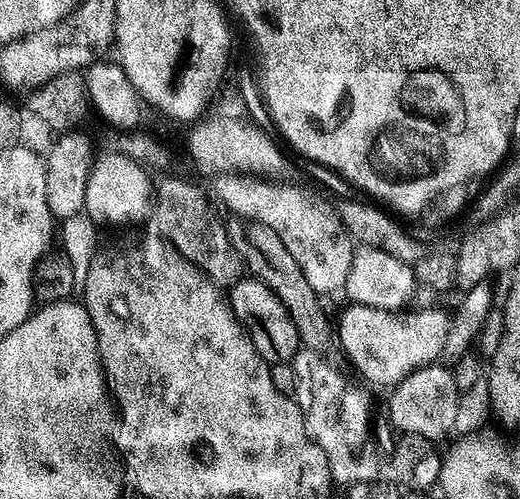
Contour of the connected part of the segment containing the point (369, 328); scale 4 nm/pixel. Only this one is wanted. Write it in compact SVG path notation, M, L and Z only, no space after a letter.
M367 305L345 306L336 328L346 360L366 381L395 387L410 373L437 362L448 335L451 314L442 309L418 309L415 313L377 309Z

